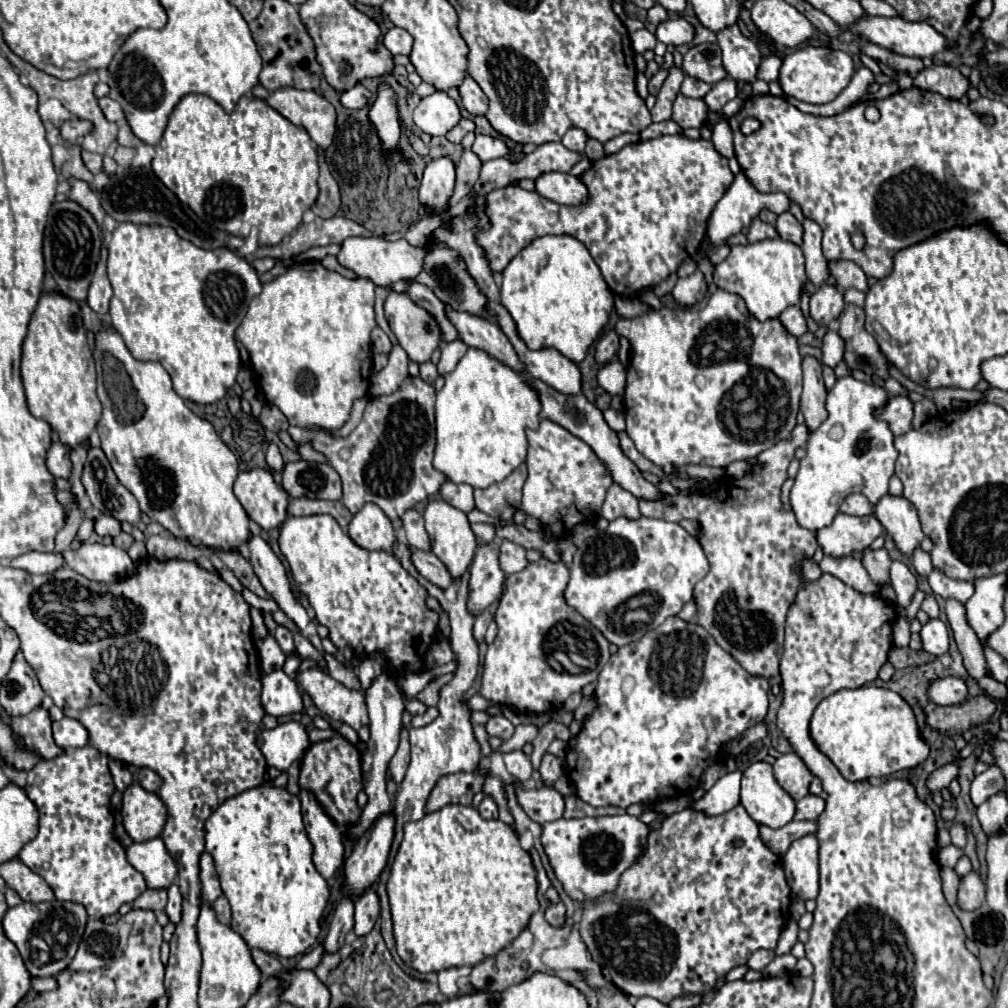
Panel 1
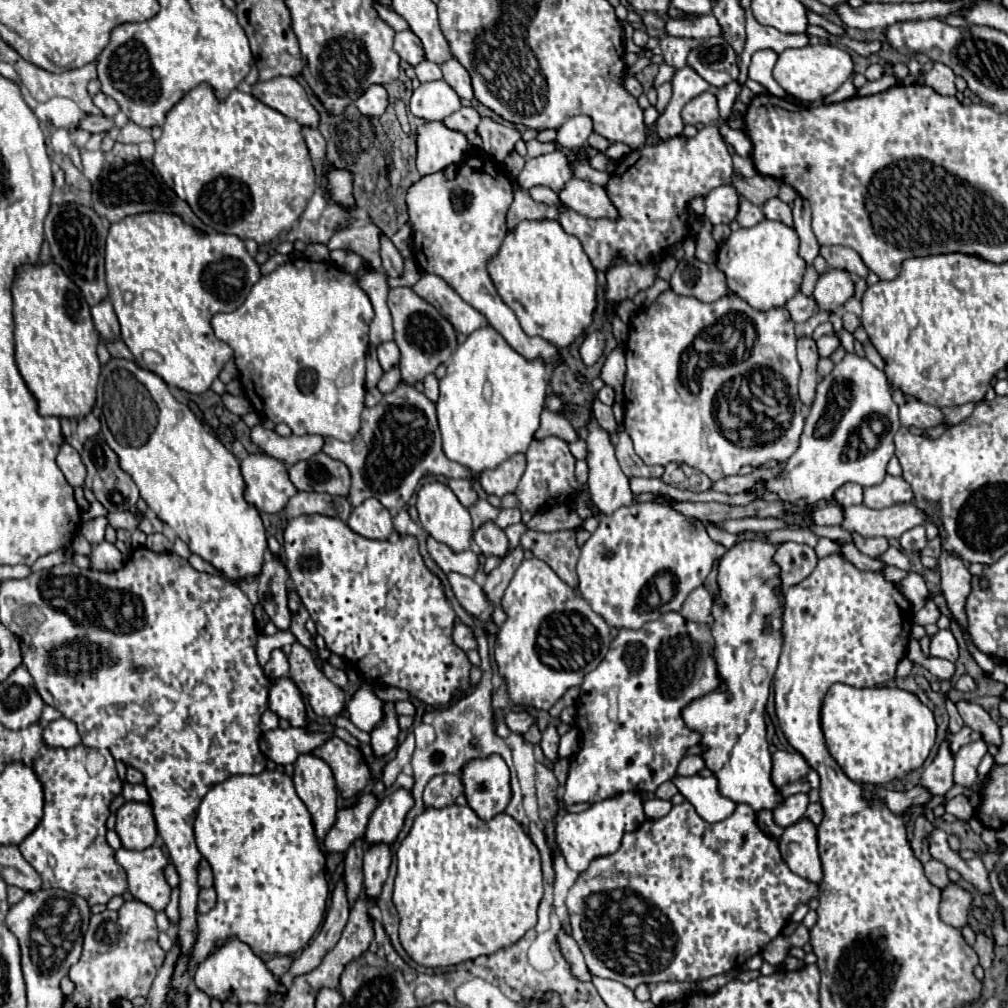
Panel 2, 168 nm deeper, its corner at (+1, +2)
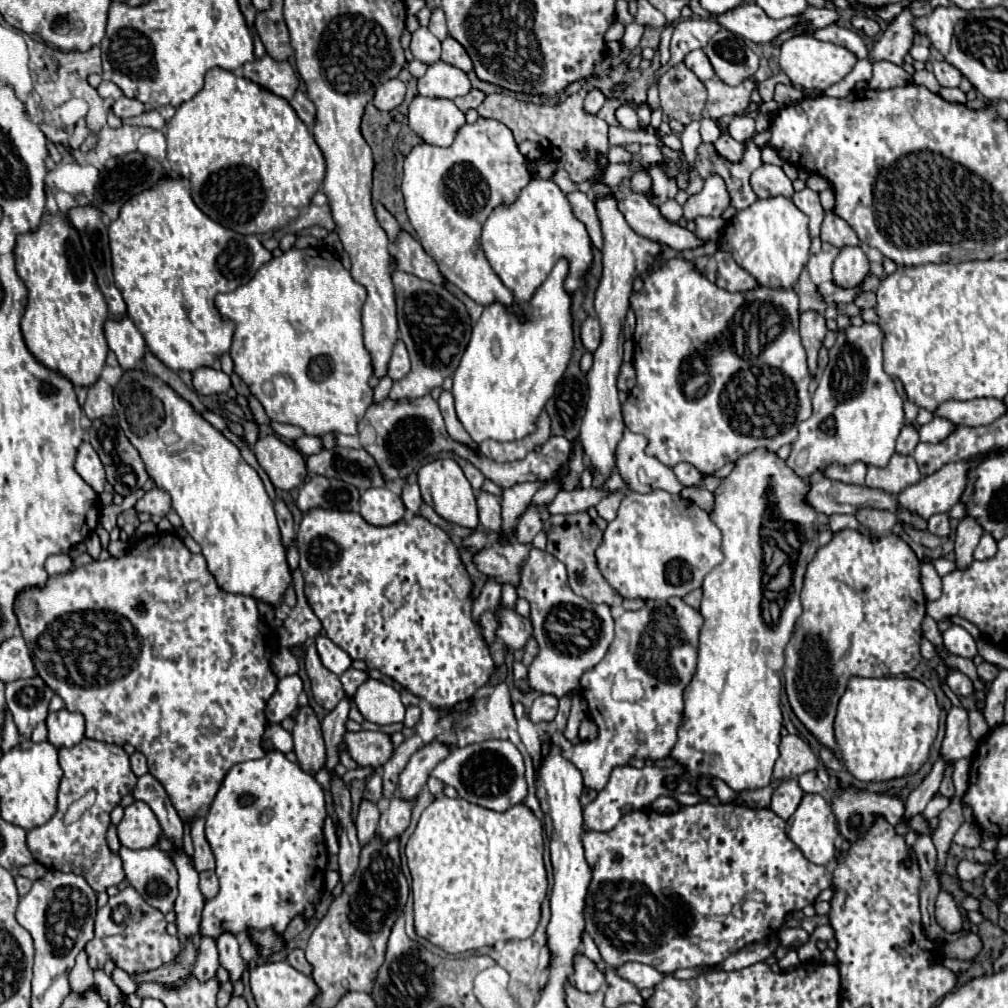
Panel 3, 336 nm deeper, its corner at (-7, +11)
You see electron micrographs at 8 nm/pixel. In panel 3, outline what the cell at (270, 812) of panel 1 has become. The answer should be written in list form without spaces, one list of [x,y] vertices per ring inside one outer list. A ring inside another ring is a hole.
[[[269,751],[263,759],[245,761],[229,769],[205,817],[205,837],[217,859],[215,873],[221,889],[217,897],[203,907],[199,935],[219,939],[221,933],[231,933],[239,937],[251,929],[265,931],[269,927],[283,933],[297,915],[303,915],[305,921],[313,919],[323,897],[327,867],[327,847],[323,837],[325,817],[325,793],[321,785],[283,753]]]

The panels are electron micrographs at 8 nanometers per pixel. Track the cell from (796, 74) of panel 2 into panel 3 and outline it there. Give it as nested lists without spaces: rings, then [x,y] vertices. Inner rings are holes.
[[[799,35],[799,37],[791,37],[789,41],[785,41],[781,45],[781,57],[779,57],[781,69],[789,75],[789,79],[795,85],[801,85],[805,89],[821,89],[825,91],[827,87],[839,83],[857,63],[855,53],[851,53],[849,49],[835,45],[835,43],[823,43],[813,39],[811,35]]]

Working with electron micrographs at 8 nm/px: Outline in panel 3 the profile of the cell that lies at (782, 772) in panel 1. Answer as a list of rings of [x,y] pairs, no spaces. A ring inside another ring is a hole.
[[[787,735],[779,745],[779,759],[775,763],[775,779],[797,779],[799,775],[817,769],[819,759],[813,749],[797,735]]]

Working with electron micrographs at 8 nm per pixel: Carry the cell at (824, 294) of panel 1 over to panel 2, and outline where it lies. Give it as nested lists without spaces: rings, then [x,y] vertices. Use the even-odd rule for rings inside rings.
[[[827,268],[815,286],[813,298],[821,310],[841,308],[855,292],[855,282],[847,270]]]

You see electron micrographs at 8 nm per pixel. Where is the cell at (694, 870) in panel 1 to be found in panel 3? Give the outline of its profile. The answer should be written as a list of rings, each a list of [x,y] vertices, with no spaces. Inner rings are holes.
[[[697,803],[697,805],[681,805],[675,813],[657,813],[657,811],[637,811],[625,815],[615,829],[609,833],[583,833],[583,847],[585,847],[585,859],[593,871],[593,879],[585,897],[585,931],[593,937],[595,945],[599,947],[599,953],[605,961],[607,969],[617,969],[625,963],[645,963],[655,967],[661,973],[673,973],[681,967],[695,967],[695,965],[717,965],[729,955],[741,951],[747,945],[759,943],[767,939],[771,933],[773,937],[779,933],[779,929],[785,923],[787,913],[801,911],[805,905],[811,905],[815,897],[831,887],[831,869],[813,865],[811,861],[805,861],[803,853],[789,841],[785,833],[787,823],[777,817],[771,809],[753,809],[743,803],[731,803],[731,805],[713,805],[713,803]]]

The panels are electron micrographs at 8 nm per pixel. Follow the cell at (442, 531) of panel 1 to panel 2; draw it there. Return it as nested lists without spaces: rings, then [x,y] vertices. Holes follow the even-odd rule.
[[[435,480],[435,482],[427,482],[421,486],[421,490],[417,492],[417,504],[415,504],[417,512],[419,512],[419,522],[421,526],[437,540],[447,544],[453,552],[463,552],[471,548],[471,538],[473,538],[473,526],[471,526],[471,516],[469,510],[457,500],[457,496],[453,494],[453,490]]]

